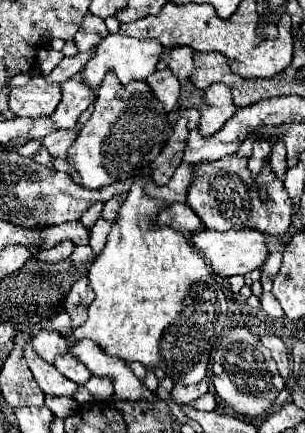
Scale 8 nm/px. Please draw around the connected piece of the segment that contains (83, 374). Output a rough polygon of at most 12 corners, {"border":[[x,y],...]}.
{"border":[[70,351],[56,357],[56,367],[76,385],[84,385],[92,373]]}

